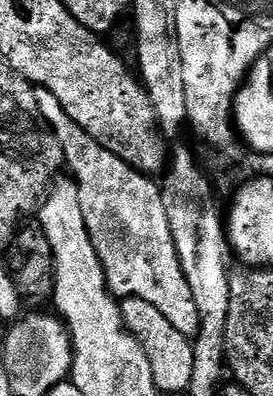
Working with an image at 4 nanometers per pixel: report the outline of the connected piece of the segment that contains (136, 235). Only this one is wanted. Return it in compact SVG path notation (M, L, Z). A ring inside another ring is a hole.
M35 87L35 96L39 116L54 131L61 149L65 152L65 167L79 190L81 217L85 217L85 229L103 266L107 290L120 300L134 297L149 301L149 305L161 312L169 321L169 325L173 325L173 329L177 329L182 335L194 336L199 329L199 310L193 301L193 293L185 281L185 273L175 252L175 242L169 229L160 188L156 184L154 187L150 178L125 165L113 153L106 151L100 143L93 141L93 137L89 137L89 133L85 133L85 129L74 123L69 113L65 113L65 109L61 109L53 93L49 93L44 87Z

